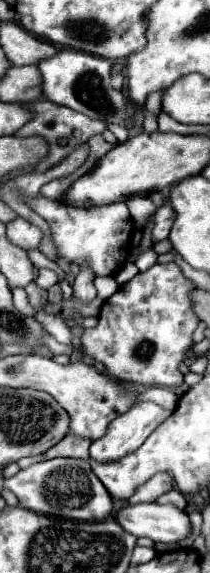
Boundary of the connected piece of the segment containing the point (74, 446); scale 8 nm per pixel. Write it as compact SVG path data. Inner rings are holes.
M67 435L63 437L55 447L51 447L47 453L41 453L41 455L35 455L35 457L27 457L27 459L21 459L17 465L21 469L27 469L29 465L33 463L39 463L39 461L47 461L47 459L55 459L55 457L75 457L75 459L87 459L87 451L89 451L89 445L91 441L83 439L83 437L77 437L77 435Z

